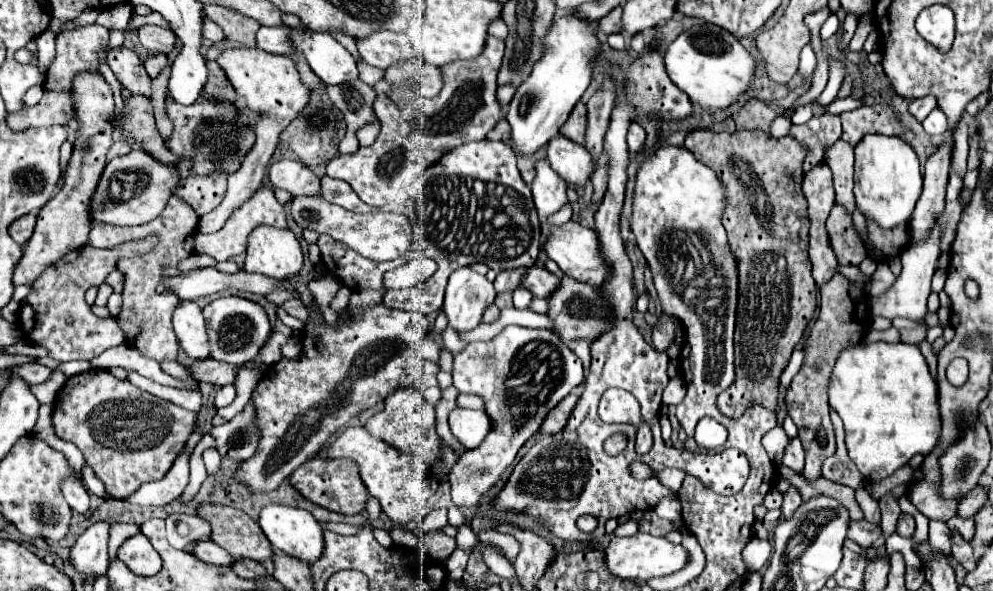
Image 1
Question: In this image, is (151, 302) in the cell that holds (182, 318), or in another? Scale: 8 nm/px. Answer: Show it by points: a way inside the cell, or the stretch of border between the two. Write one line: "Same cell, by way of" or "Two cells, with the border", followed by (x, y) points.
Two cells, with the border (181, 301), (180, 304), (176, 306), (172, 318), (173, 329), (177, 334), (177, 339), (181, 351)

